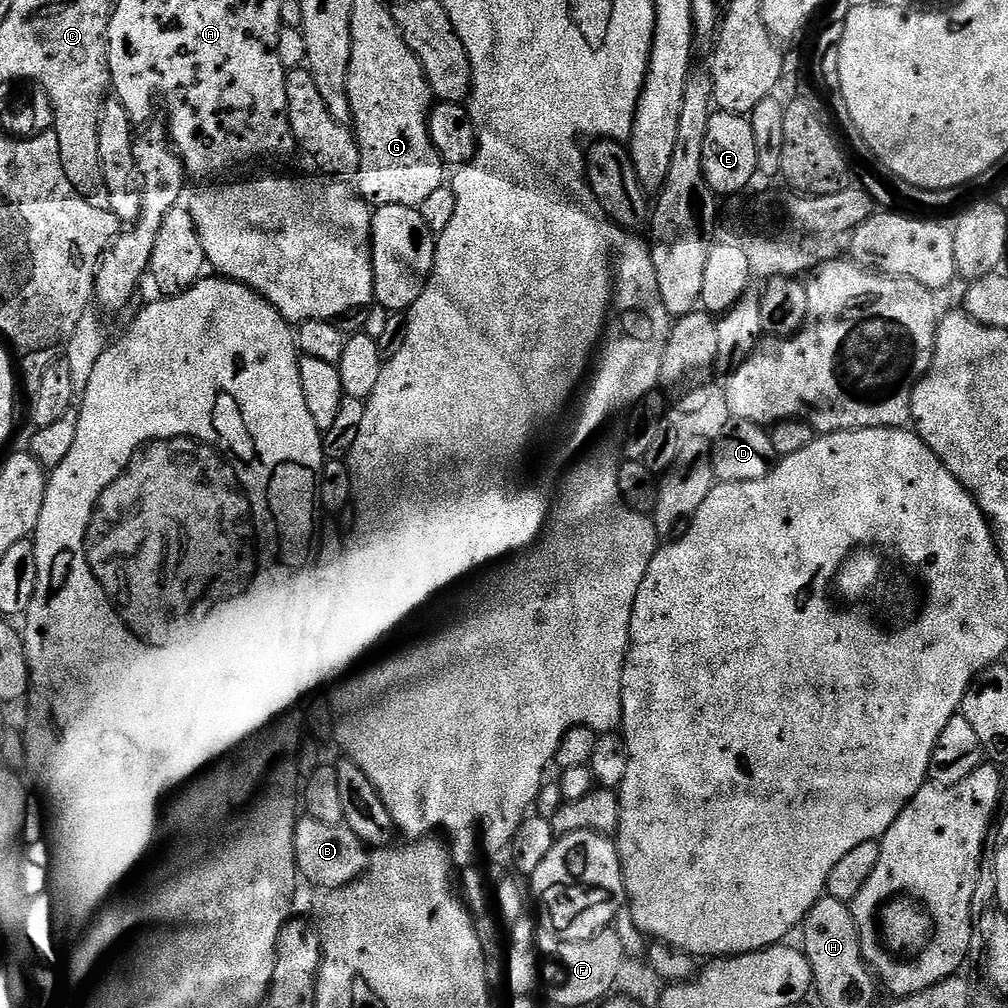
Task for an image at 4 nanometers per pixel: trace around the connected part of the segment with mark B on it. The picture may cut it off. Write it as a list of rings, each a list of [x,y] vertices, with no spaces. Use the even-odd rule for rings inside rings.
[[[310,815],[296,821],[294,854],[299,875],[323,890],[335,890],[353,884],[364,875],[370,863],[369,849],[360,841],[358,834],[344,824],[318,822]]]

